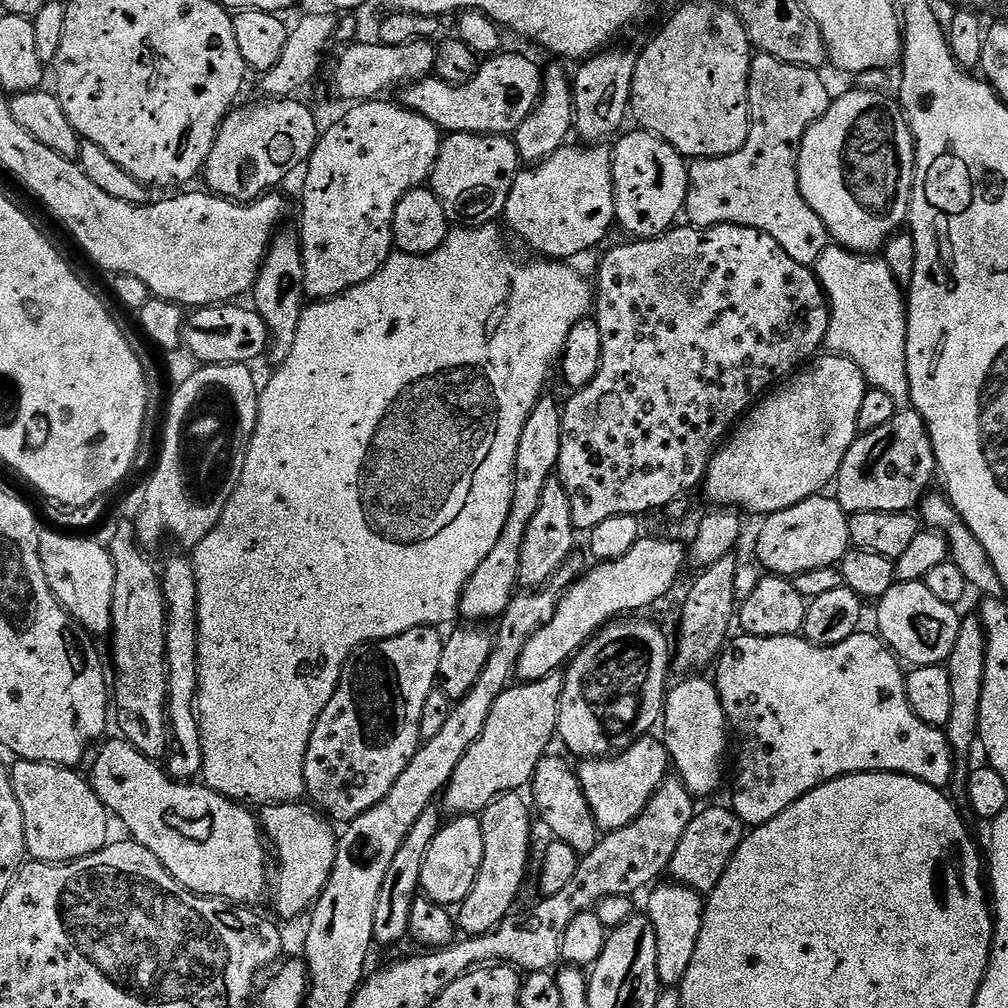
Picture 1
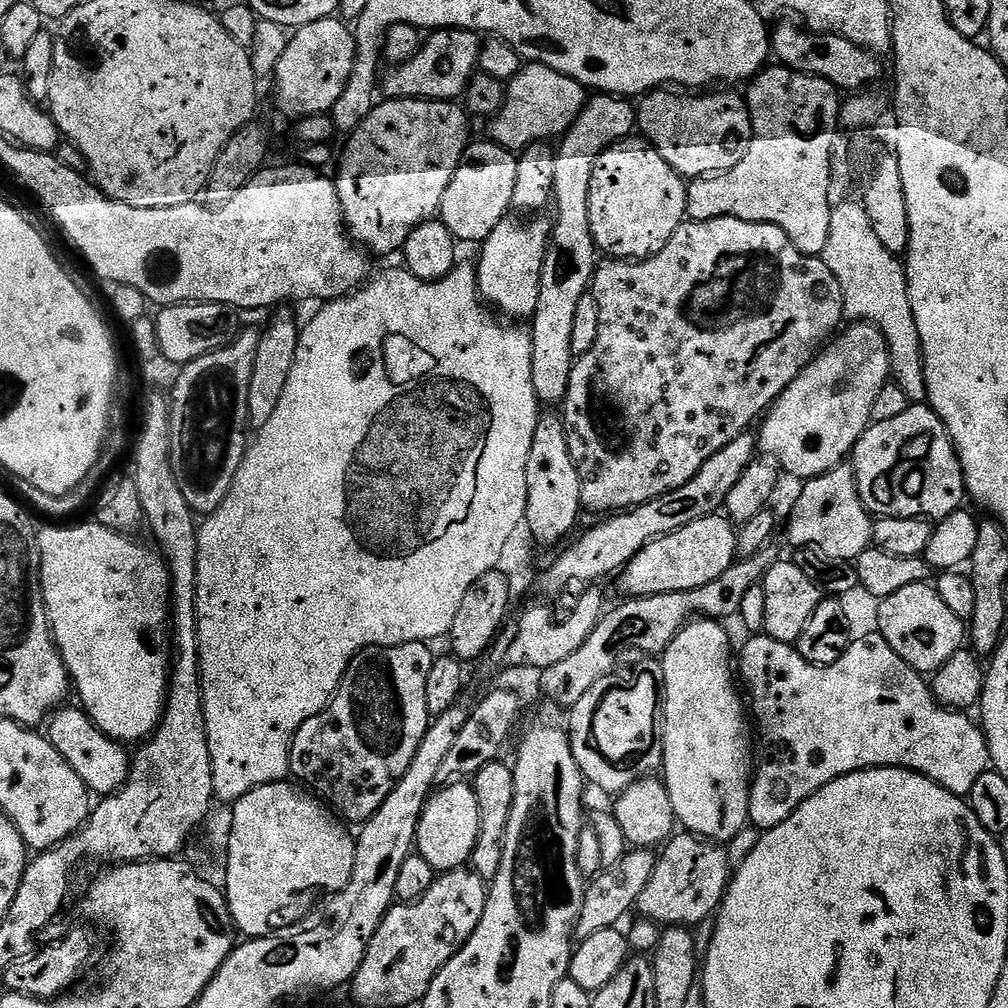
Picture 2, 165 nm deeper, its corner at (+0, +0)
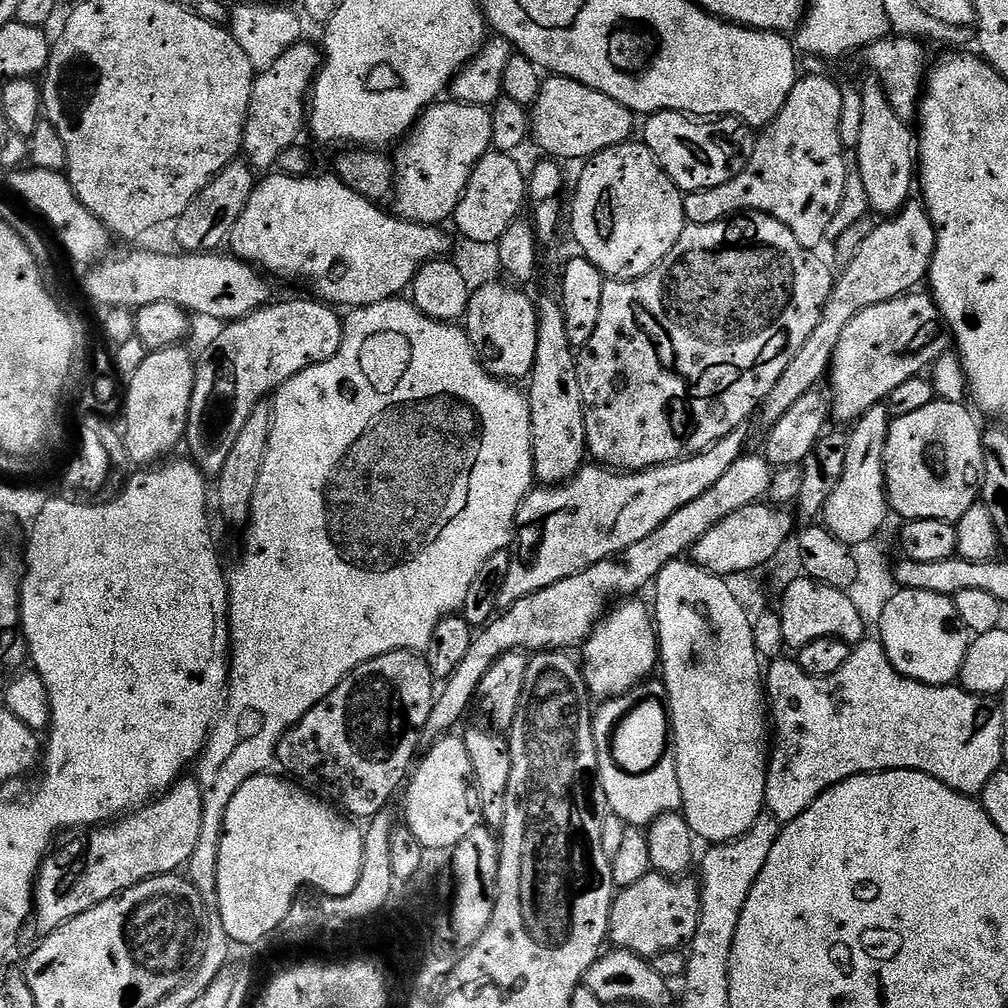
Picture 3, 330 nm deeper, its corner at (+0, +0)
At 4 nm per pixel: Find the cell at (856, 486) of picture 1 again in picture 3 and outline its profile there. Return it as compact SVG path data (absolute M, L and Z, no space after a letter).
M939 398L932 401L930 406L922 406L914 414L906 414L906 418L892 420L888 426L888 437L884 447L884 486L888 489L888 502L893 513L901 516L901 521L921 520L922 518L938 518L939 520L958 521L970 506L974 506L980 498L980 484L984 481L984 437L982 428L976 425L976 420L972 417L973 409L967 403L955 404L946 402Z

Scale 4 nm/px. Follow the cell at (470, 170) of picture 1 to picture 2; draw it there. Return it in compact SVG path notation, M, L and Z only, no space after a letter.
M491 142L485 144L469 143L462 154L458 170L454 170L454 178L450 178L450 186L446 186L446 194L442 194L442 202L438 219L450 230L457 241L476 240L482 242L509 215L514 198L514 177L518 175L517 157L502 146Z

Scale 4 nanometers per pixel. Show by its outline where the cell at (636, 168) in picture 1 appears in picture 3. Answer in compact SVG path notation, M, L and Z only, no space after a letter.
M642 142L602 150L581 168L576 193L570 196L570 224L572 220L577 249L613 280L637 280L650 274L682 238L685 193L674 186Z

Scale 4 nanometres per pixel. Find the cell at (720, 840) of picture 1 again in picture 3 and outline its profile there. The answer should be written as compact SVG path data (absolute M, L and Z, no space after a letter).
M651 871L646 878L642 878L642 882L634 882L634 886L619 889L615 893L608 915L608 940L614 942L616 948L624 948L627 952L645 958L663 952L674 952L691 945L700 921L700 889L695 879L688 879L673 878Z

